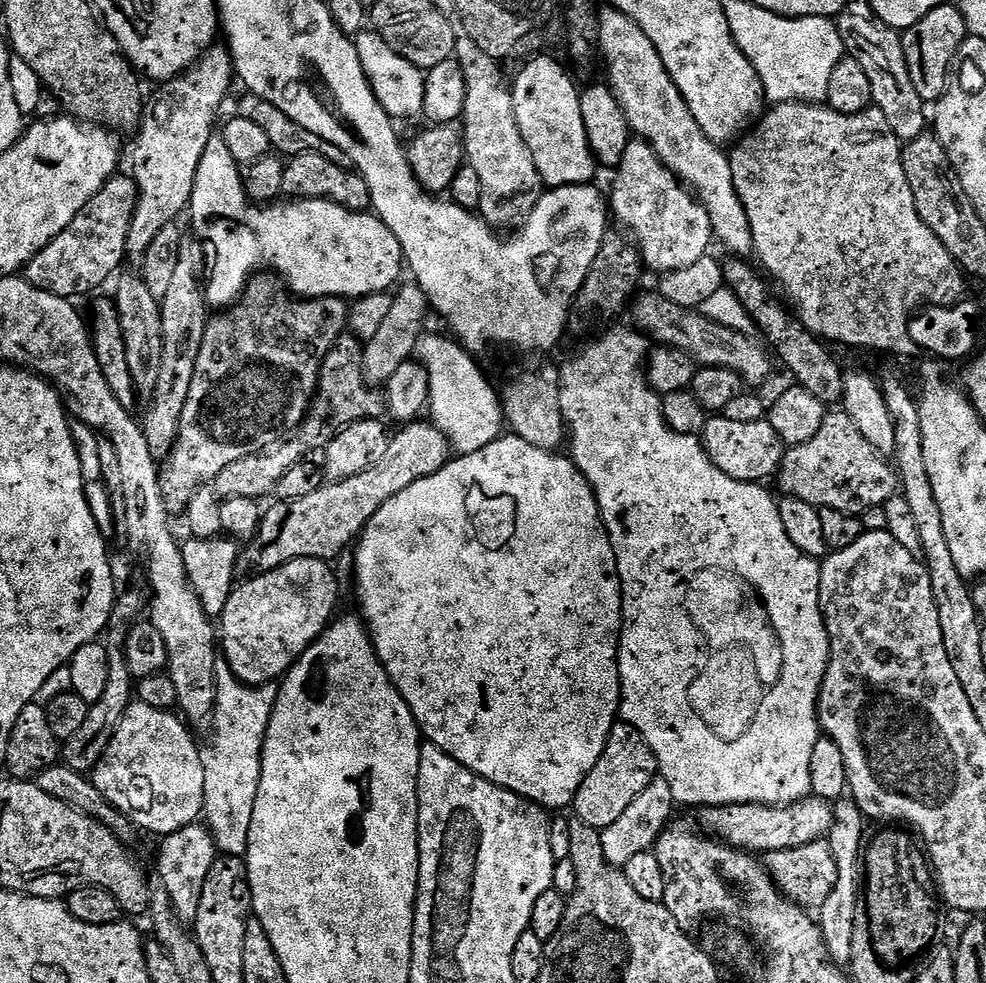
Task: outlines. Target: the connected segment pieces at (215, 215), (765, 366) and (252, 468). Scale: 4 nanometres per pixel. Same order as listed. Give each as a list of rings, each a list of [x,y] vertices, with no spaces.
[[[214,134],[210,138],[206,154],[202,154],[202,162],[198,162],[198,178],[194,182],[190,205],[191,231],[197,240],[208,242],[204,244],[204,259],[209,309],[224,310],[235,304],[244,295],[250,277],[259,273],[263,264],[268,267],[265,269],[279,274],[285,285],[300,298],[321,300],[323,296],[339,296],[342,300],[355,302],[363,296],[388,292],[392,288],[391,284],[399,278],[400,268],[402,272],[406,261],[398,238],[394,238],[379,216],[371,211],[351,212],[333,200],[292,198],[284,203],[279,206],[250,206],[248,195],[244,193],[240,165],[236,163],[234,154],[230,154],[223,135]]]
[[[661,294],[642,296],[631,305],[630,313],[632,312],[633,318],[636,319],[635,327],[657,345],[686,350],[696,360],[697,365],[705,368],[734,370],[734,374],[743,378],[745,385],[748,386],[762,383],[771,374],[773,357],[759,343],[756,345],[751,335],[744,335],[718,325],[710,318],[702,316],[699,311],[675,305]]]
[[[345,334],[337,338],[336,345],[328,351],[320,367],[316,399],[299,428],[283,442],[258,454],[238,458],[238,462],[230,462],[230,466],[224,467],[214,481],[216,494],[221,501],[230,498],[263,501],[264,496],[271,497],[278,482],[282,482],[286,475],[286,470],[290,470],[290,466],[294,466],[306,454],[327,448],[340,431],[354,422],[379,420],[385,415],[385,393],[369,384],[364,374],[364,347],[360,337],[355,334]]]

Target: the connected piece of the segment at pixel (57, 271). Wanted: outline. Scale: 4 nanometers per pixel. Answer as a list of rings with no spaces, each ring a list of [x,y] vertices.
[[[128,174],[112,176],[106,186],[102,186],[102,190],[78,210],[74,222],[70,222],[58,238],[51,240],[41,252],[34,254],[30,263],[24,265],[24,279],[38,286],[38,290],[65,298],[77,298],[94,291],[99,284],[106,283],[121,271],[120,263],[123,265],[126,260],[126,238],[130,234],[135,209],[135,180]]]

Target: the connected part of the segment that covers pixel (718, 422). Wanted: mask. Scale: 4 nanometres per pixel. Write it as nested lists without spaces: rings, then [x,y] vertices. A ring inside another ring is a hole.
[[[722,414],[709,415],[702,433],[702,443],[710,462],[722,470],[722,474],[730,474],[738,482],[768,482],[780,470],[780,463],[786,451],[782,438],[778,438],[774,426],[768,419],[758,422],[734,422]]]

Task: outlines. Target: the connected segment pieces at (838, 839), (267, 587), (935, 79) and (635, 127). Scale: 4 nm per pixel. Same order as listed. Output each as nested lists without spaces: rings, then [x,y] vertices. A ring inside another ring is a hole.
[[[851,798],[835,801],[832,813],[834,823],[826,839],[830,850],[834,850],[834,862],[838,862],[838,882],[830,898],[826,898],[826,902],[818,910],[818,923],[833,964],[848,966],[852,963],[854,950],[854,926],[858,922],[858,913],[862,908],[862,849],[866,844],[866,817],[863,810],[856,805],[856,801]]]
[[[298,558],[233,587],[230,602],[218,617],[218,644],[223,659],[242,683],[271,684],[287,676],[298,658],[333,623],[340,584],[332,567],[327,560]]]
[[[945,2],[926,18],[914,22],[914,26],[903,29],[902,50],[906,54],[906,70],[910,70],[910,82],[914,82],[914,90],[918,90],[918,98],[926,102],[939,101],[945,92],[949,91],[948,71],[970,33],[966,26],[966,18],[961,14],[955,3]]]
[[[611,6],[601,7],[600,52],[608,63],[607,83],[616,93],[618,102],[628,119],[628,126],[639,139],[645,140],[658,154],[658,158],[687,186],[700,205],[710,214],[712,230],[717,241],[729,248],[729,253],[740,258],[753,255],[752,231],[746,210],[734,190],[734,176],[730,174],[729,153],[715,144],[694,122],[694,114],[686,106],[678,86],[670,78],[654,42],[629,16]]]

